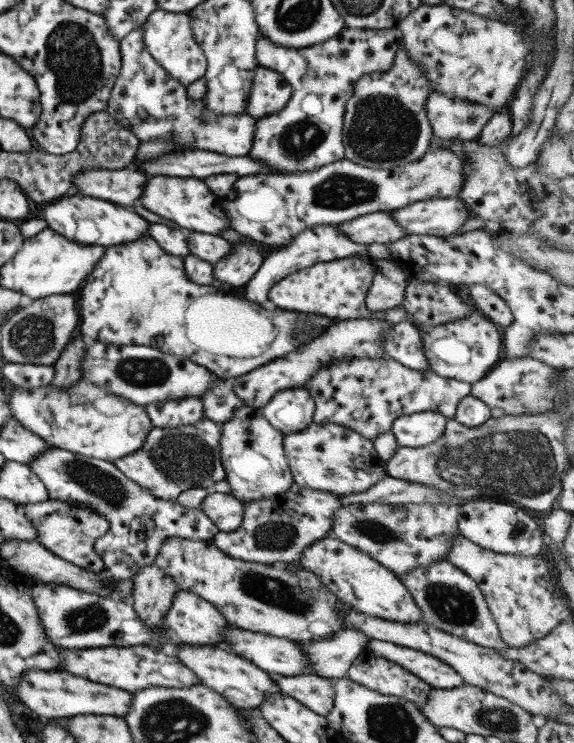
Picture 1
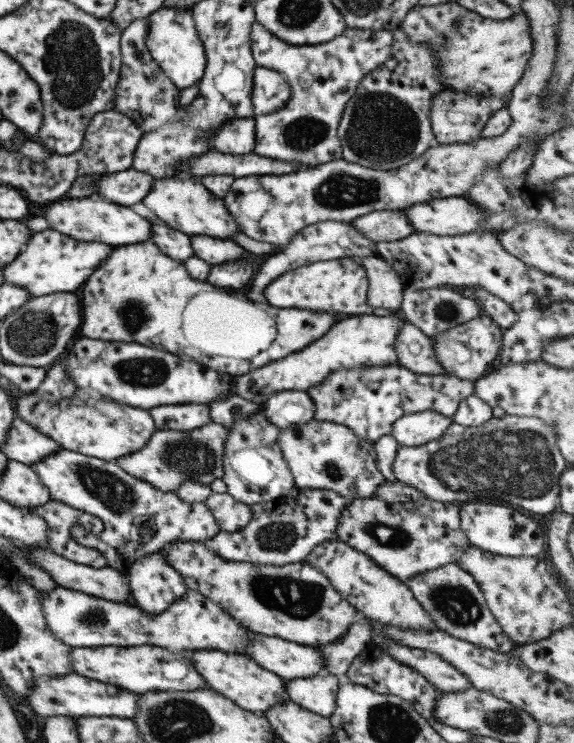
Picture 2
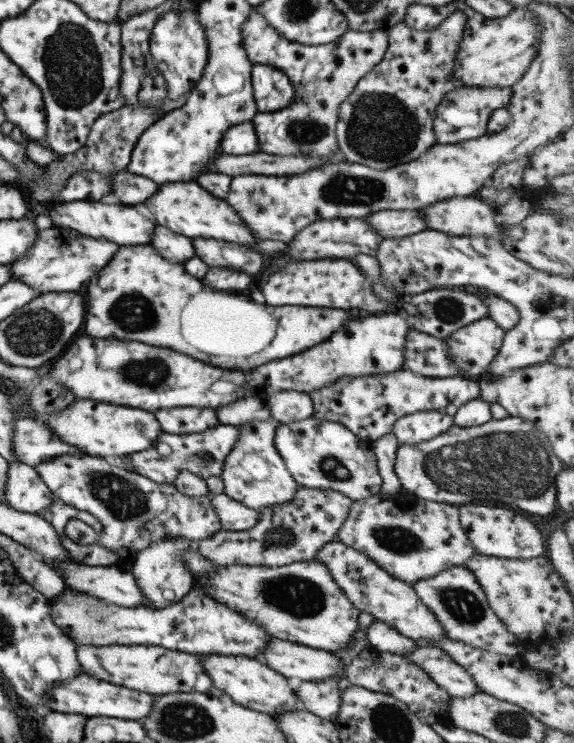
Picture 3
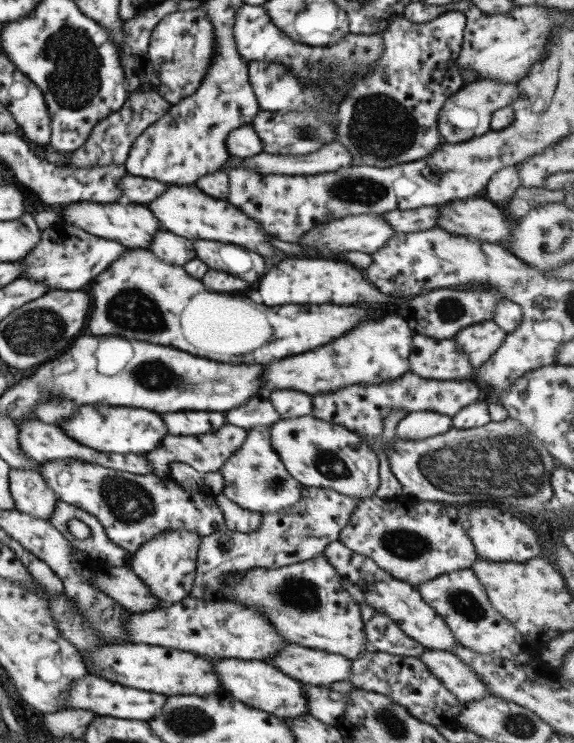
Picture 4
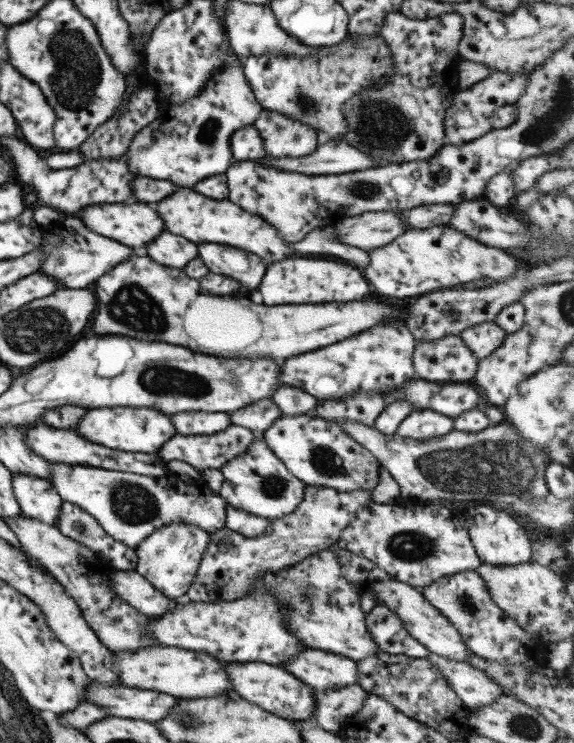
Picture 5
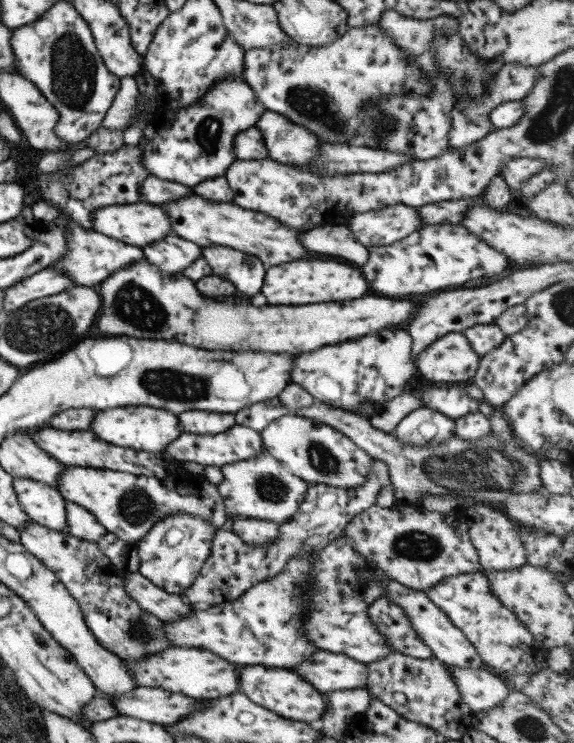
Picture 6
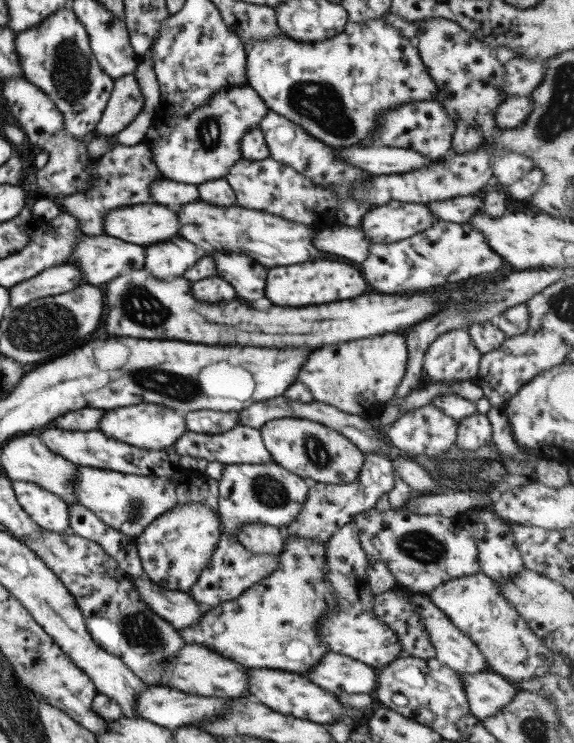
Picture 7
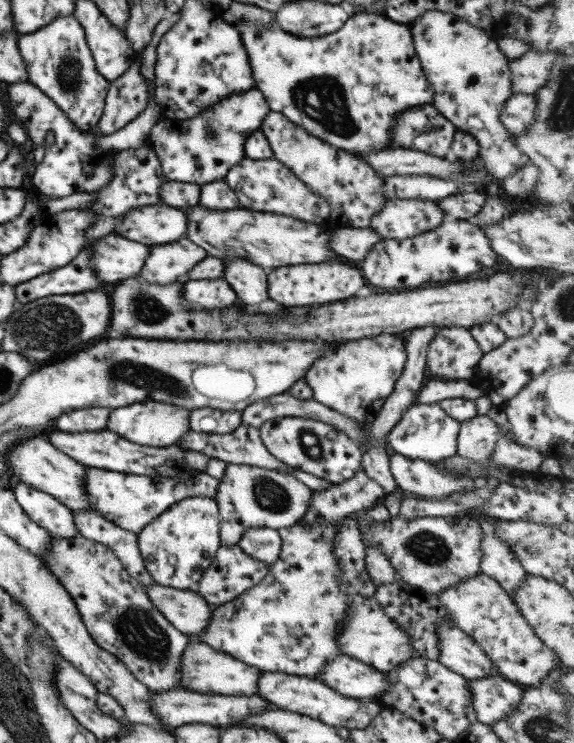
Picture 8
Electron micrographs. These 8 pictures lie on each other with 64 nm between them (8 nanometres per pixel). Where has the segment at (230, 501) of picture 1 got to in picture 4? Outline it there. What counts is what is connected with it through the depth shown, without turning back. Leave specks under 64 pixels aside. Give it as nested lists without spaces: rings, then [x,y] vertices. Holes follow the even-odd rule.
[[[222,495],[215,496],[214,500],[224,518],[224,526],[227,530],[250,534],[258,530],[258,527],[262,524],[260,513],[240,508]]]

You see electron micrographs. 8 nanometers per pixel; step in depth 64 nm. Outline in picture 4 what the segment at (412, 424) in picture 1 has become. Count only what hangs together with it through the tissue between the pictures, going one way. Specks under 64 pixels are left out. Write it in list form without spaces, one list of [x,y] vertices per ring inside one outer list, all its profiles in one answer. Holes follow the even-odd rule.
[[[415,411],[406,413],[397,422],[394,435],[397,439],[418,441],[443,434],[452,427],[451,417],[433,411]]]

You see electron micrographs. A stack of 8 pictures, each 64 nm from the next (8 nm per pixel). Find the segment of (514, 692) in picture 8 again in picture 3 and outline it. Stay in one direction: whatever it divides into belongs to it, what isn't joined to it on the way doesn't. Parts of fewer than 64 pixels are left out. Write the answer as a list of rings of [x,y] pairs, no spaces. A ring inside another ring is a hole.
[[[419,645],[413,652],[401,655],[425,671],[450,697],[467,698],[480,691],[473,677],[439,647]]]

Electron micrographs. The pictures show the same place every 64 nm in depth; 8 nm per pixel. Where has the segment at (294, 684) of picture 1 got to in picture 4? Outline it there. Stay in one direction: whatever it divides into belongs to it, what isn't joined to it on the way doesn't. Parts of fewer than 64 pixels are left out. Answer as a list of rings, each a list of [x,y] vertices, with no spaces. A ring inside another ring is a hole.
[[[302,683],[301,689],[307,699],[307,712],[313,718],[333,727],[341,720],[347,706],[347,693],[335,692],[329,686],[311,686]]]

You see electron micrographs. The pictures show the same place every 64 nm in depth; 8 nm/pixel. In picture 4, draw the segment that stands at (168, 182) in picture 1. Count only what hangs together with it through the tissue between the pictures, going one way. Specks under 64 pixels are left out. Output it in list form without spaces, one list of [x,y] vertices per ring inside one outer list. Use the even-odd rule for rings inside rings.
[[[194,184],[187,186],[167,185],[165,192],[145,204],[161,229],[192,240],[206,240],[235,244],[247,248],[263,258],[275,256],[275,248],[269,243],[271,236],[265,233],[257,221],[239,212],[236,206],[231,205],[226,199],[213,198],[203,193]]]

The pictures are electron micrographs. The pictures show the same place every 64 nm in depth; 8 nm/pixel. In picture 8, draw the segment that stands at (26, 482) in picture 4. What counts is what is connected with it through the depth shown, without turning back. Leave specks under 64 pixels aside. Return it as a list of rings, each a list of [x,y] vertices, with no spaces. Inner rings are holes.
[[[18,481],[11,482],[10,487],[14,500],[23,512],[37,526],[44,528],[52,538],[69,539],[80,536],[74,526],[73,513],[54,497],[38,492]]]

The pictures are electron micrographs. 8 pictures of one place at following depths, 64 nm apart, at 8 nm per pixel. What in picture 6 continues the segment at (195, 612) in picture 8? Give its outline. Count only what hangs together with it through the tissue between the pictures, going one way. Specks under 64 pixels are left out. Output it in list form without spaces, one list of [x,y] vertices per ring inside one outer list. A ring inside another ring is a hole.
[[[138,572],[124,573],[121,581],[126,594],[143,611],[160,621],[175,622],[177,618],[189,614],[191,605],[183,599],[182,594],[168,594]]]

